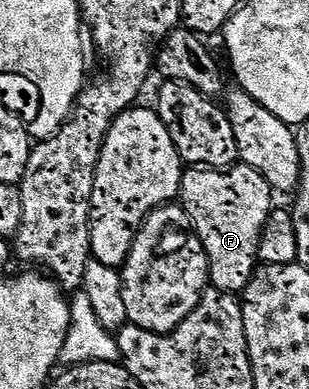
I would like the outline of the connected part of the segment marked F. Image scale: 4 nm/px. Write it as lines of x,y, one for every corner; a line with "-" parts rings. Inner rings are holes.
241,162
235,164
236,166
230,170
222,172
220,170
212,170
213,168
211,168
210,164
193,163
183,171
181,190
179,192
181,203
193,220
192,227
199,238
201,238
201,244
206,251
206,259
210,262
209,279
220,290
241,290
245,288
246,281
258,260
256,254
260,252
262,227
265,224
265,216
268,212
267,205
264,206
264,200
272,192
269,182
254,167
-
210,185
216,185
216,192
222,199
226,200
236,197
237,201
234,207
228,209
226,213
218,212
215,215
208,214
205,218
198,218
200,214
198,210
198,186

